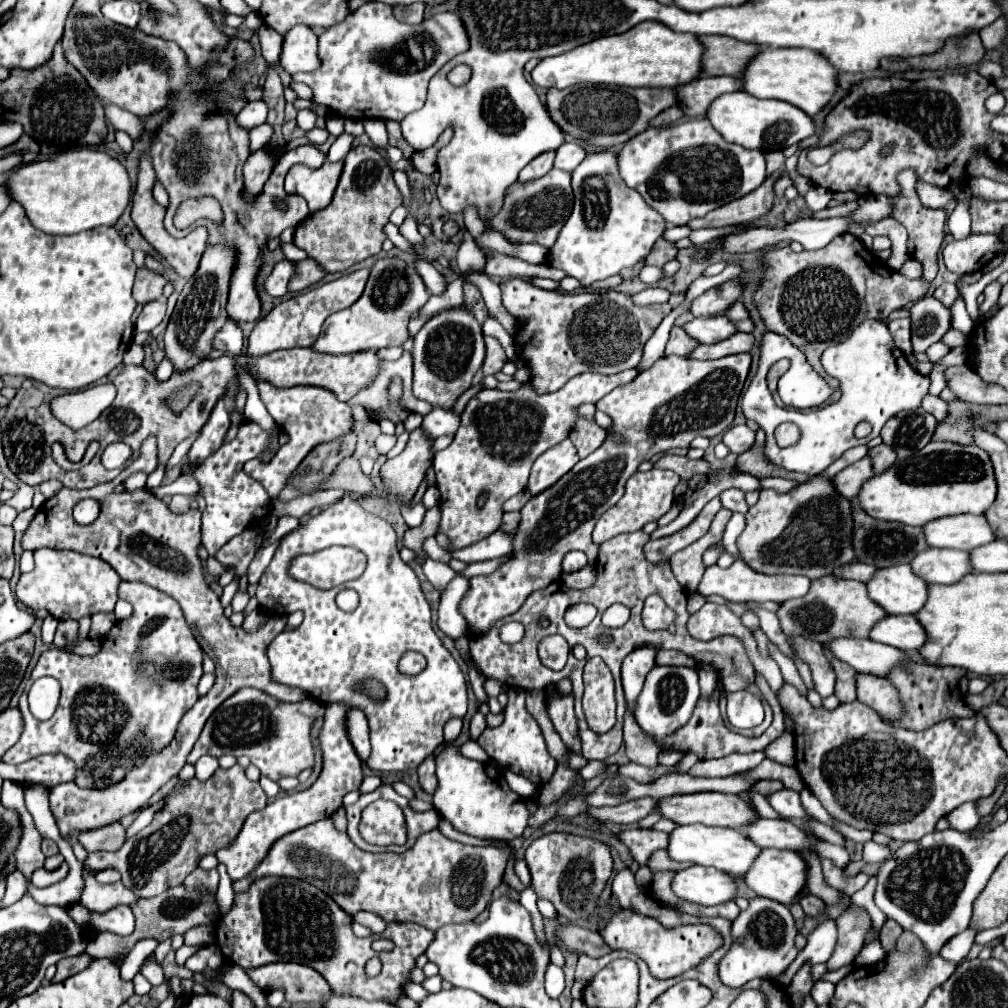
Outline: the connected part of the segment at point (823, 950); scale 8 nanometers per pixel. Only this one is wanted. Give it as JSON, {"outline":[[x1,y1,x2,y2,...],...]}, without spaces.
{"outline":[[826,918,822,920,808,936,808,944,806,948,798,954,798,958,792,962,792,966,788,968,788,974,780,976,778,982,788,986,792,976,796,974,796,970,804,964,804,962,810,962,810,964,818,964,818,962,828,962,834,948,836,948,836,940,838,940,838,932,836,932,836,920,832,918]]}

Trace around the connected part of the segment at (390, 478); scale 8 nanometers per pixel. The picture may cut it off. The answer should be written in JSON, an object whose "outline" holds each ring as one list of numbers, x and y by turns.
{"outline":[[416,428,410,432,410,440,402,454,382,466,382,480,390,488,390,500,396,498,396,502,402,504,416,494,428,464,432,464,430,448,432,440,422,432,422,428]]}

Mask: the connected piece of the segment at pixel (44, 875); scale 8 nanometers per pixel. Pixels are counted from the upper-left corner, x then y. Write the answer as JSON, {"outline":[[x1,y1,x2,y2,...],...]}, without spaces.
{"outline":[[64,862,60,868,52,870,52,872,48,872,48,870,44,870,44,868,38,868,38,870,34,870,34,874,32,874,32,884,38,886,38,888,42,888,42,886,52,886,52,884,64,880,66,874,68,874,68,864,66,864,66,862]]}

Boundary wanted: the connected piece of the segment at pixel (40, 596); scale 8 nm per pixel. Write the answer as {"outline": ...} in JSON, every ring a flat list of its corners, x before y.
{"outline":[[42,548,34,552,36,568,28,574,20,576,16,586,16,596,30,610,44,608,54,618,82,618,94,612,112,612,118,600,118,572,104,560,76,554,72,550,50,550]]}

